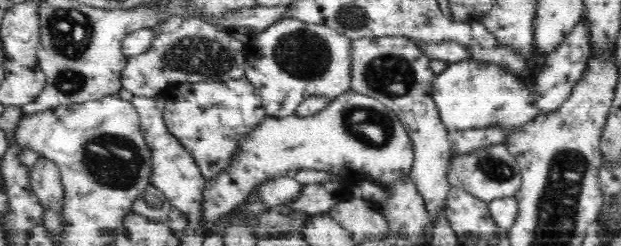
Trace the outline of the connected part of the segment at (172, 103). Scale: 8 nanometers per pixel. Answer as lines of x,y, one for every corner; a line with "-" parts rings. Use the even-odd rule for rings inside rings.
246,77
225,82
178,84
168,90
164,98
165,128
190,152
207,181
232,165
239,141
268,117
260,93

